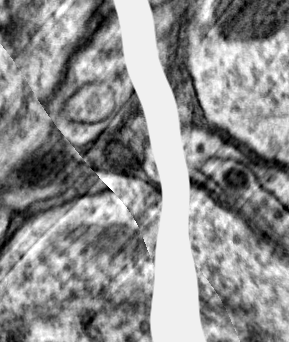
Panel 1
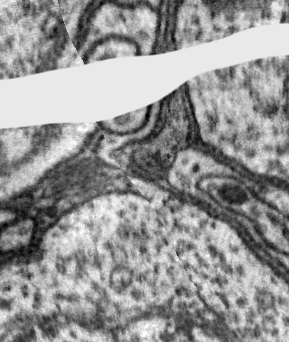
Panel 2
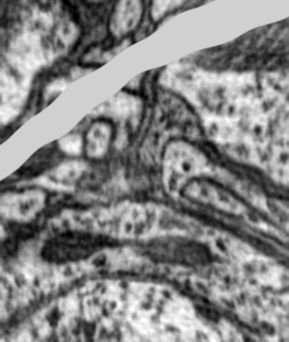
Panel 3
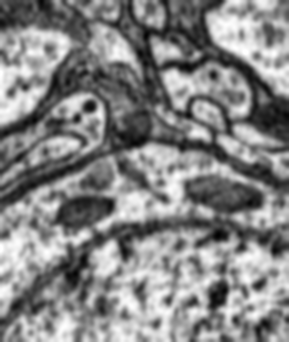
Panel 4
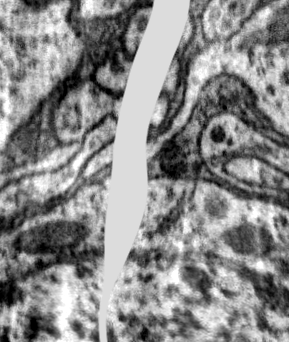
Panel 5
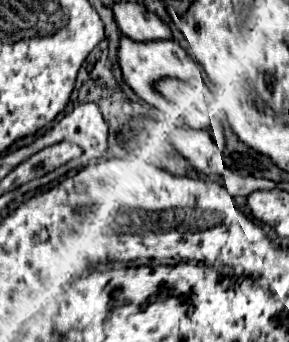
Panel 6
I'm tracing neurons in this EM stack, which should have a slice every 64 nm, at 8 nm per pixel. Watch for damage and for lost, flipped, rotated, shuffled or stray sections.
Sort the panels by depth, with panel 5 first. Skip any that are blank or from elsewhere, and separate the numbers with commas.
5, 4, 3, 6, 1, 2

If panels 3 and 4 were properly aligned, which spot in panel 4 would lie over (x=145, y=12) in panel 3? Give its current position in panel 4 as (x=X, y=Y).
(x=121, y=4)

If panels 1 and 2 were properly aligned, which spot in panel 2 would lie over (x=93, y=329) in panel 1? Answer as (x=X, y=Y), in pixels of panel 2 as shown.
(x=130, y=332)

